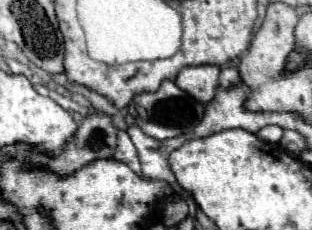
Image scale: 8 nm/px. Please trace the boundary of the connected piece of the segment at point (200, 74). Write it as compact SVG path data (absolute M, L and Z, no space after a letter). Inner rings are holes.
M214 65L184 67L176 77L176 85L180 85L180 89L184 89L190 97L196 97L196 101L206 105L216 95L218 73L220 69Z

